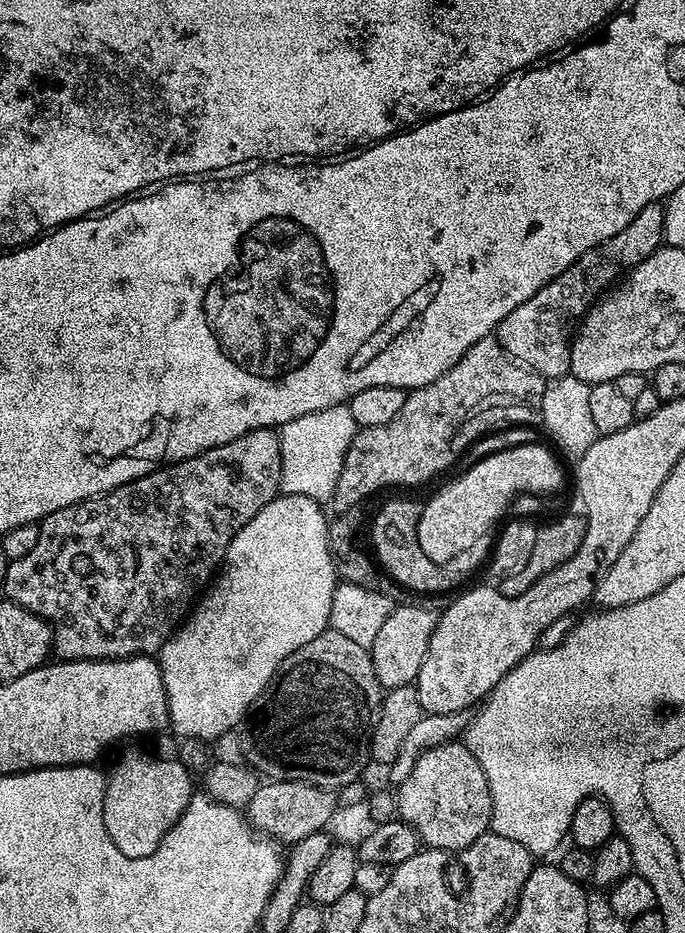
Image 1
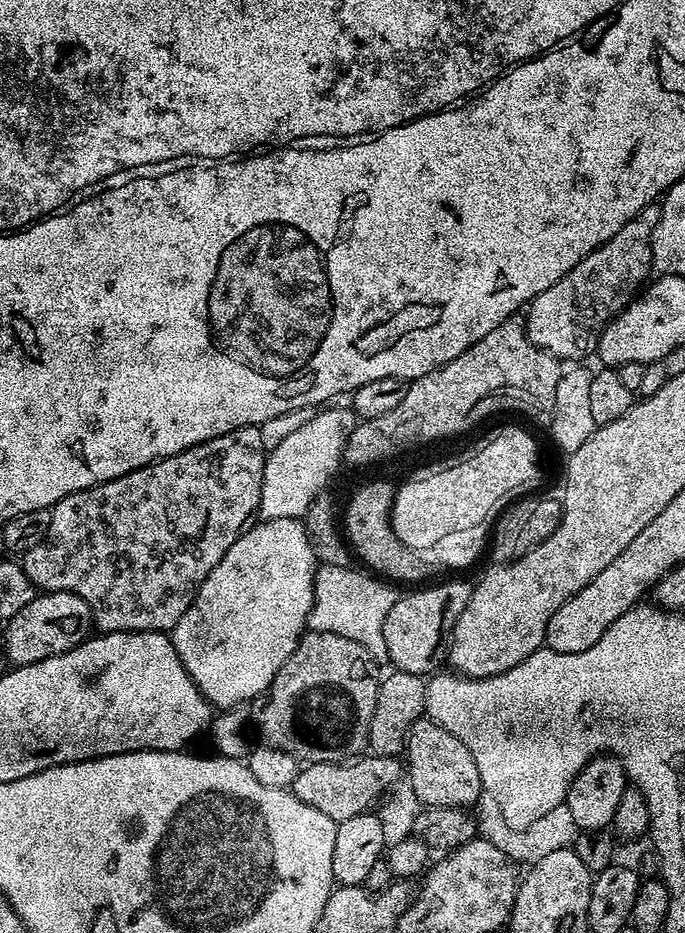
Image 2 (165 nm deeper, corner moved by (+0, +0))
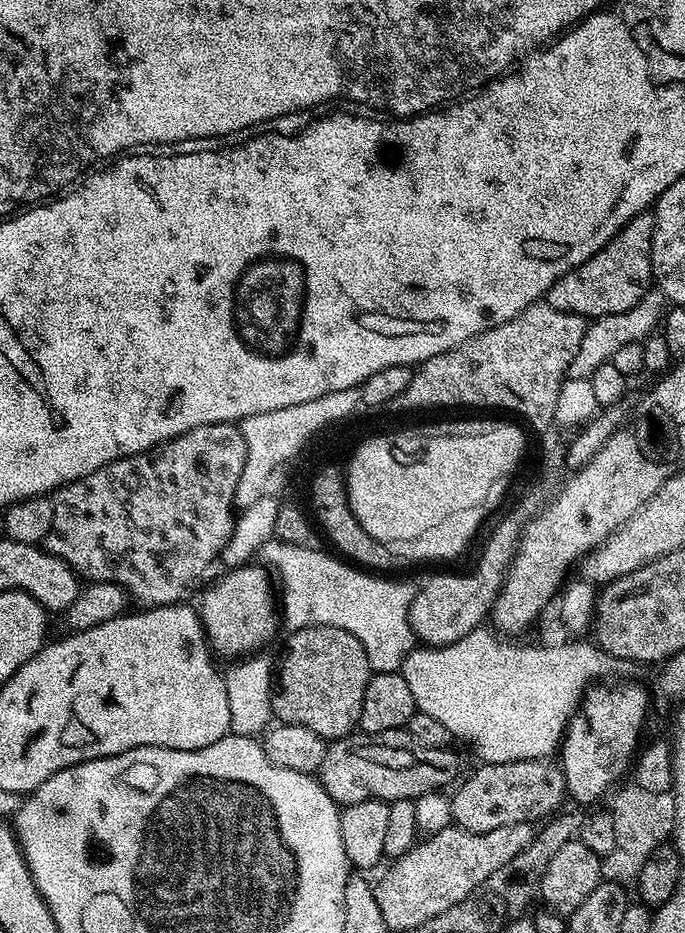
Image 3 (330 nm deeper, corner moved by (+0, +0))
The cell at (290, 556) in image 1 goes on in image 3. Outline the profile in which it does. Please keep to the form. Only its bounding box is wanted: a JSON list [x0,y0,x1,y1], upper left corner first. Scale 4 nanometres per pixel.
[198,562,278,658]

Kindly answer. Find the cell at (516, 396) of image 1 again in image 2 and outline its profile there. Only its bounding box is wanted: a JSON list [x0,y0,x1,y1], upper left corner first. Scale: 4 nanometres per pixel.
[343,314,561,464]

